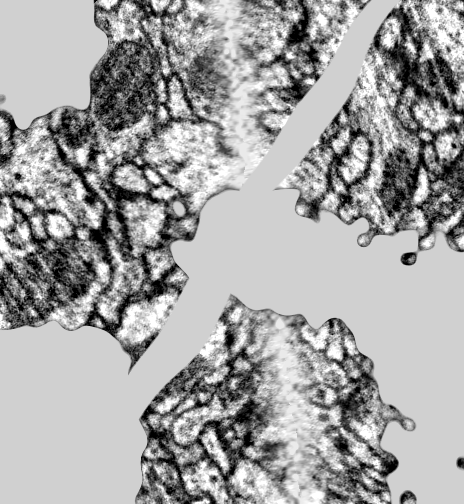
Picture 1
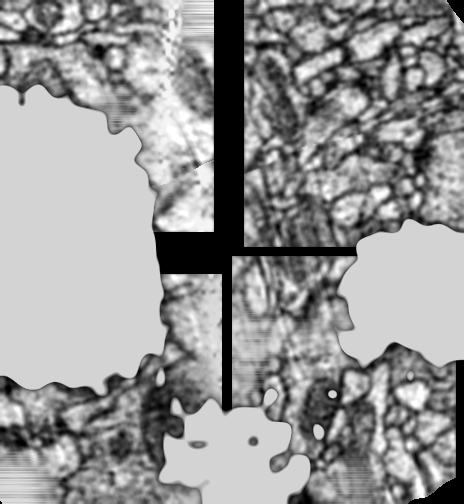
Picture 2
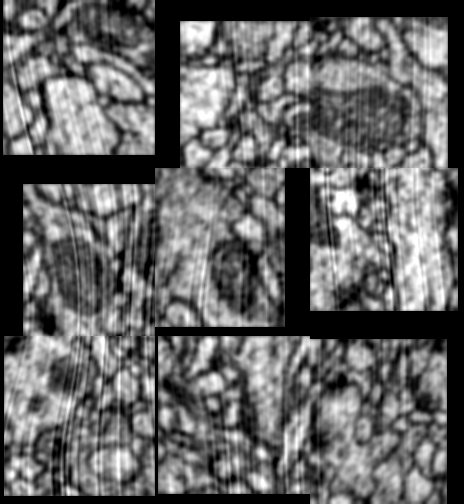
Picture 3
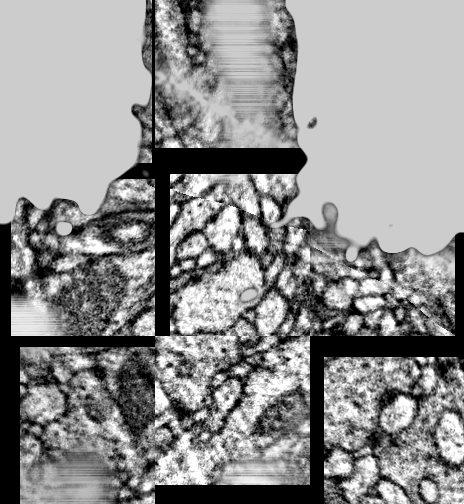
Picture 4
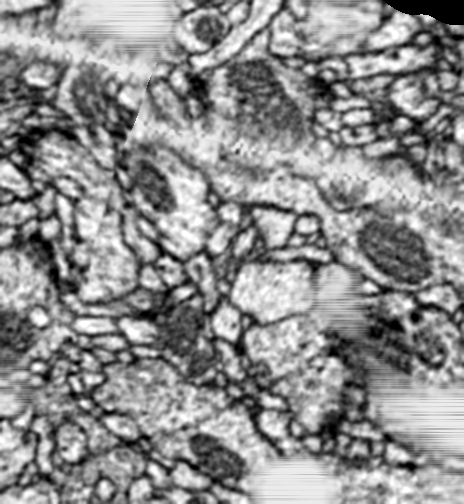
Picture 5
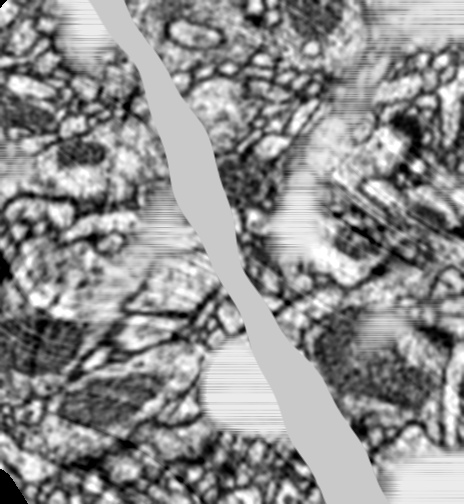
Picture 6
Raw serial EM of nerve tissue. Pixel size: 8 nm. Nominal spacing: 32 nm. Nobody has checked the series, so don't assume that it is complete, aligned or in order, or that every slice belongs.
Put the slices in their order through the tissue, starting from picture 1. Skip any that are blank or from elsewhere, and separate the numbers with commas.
1, 2, 3, 4, 5, 6

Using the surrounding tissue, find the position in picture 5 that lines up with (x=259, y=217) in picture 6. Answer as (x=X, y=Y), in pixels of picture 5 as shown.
(x=204, y=291)

